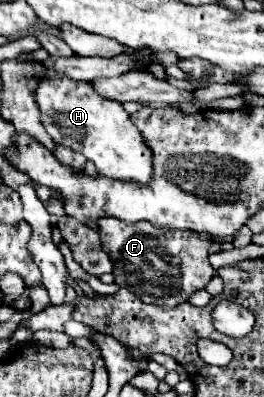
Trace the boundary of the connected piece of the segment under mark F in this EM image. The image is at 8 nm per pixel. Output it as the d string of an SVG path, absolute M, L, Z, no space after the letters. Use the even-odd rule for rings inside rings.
M111 216L99 218L99 228L101 228L99 234L101 234L103 250L109 254L111 262L113 262L115 282L121 288L129 288L133 294L139 296L139 300L143 300L147 304L175 308L175 306L187 302L197 290L203 290L207 286L207 282L215 276L215 270L207 258L209 256L207 250L211 246L211 236L207 236L207 234L199 234L199 232L191 232L191 230L161 230L161 228L151 228L151 224L147 224L147 222L125 224ZM149 264L165 264L165 280L163 280L163 274Z

